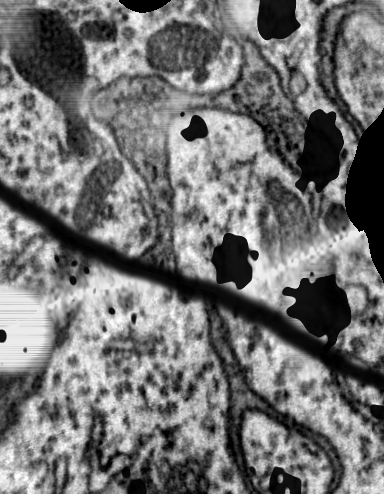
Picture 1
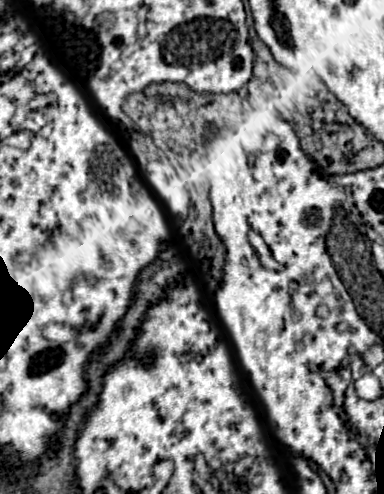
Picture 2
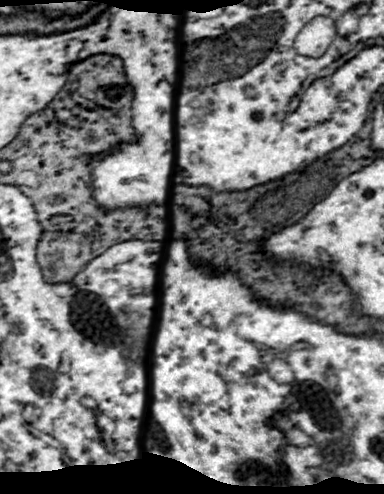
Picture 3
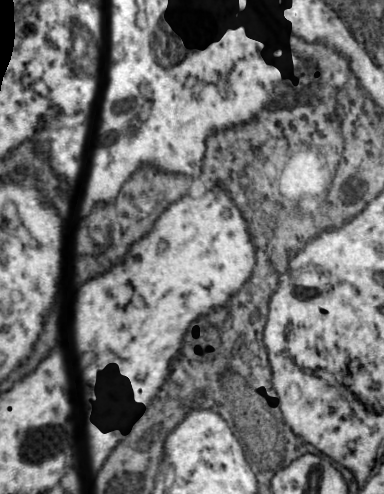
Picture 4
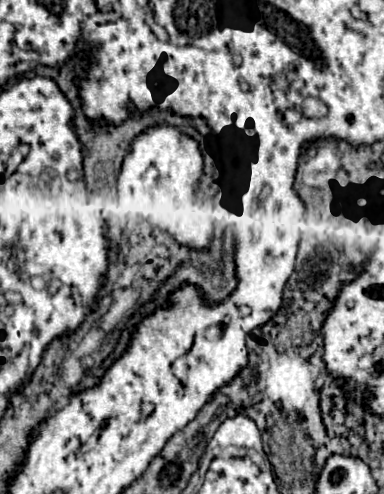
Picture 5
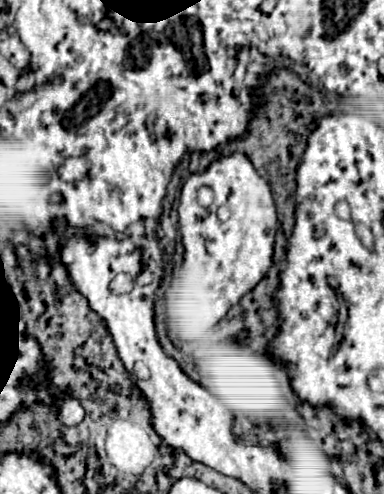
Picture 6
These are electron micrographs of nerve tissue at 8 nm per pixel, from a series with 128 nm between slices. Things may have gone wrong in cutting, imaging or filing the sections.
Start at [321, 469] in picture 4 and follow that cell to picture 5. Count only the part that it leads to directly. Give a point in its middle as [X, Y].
[346, 485]

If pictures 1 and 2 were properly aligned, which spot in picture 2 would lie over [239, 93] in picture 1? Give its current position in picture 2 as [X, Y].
[265, 94]

